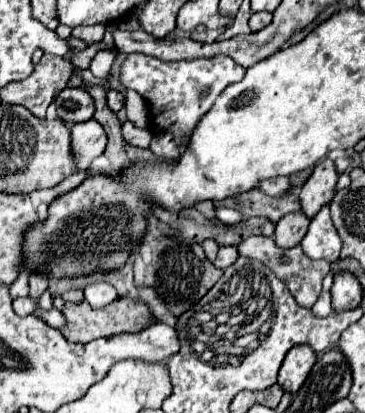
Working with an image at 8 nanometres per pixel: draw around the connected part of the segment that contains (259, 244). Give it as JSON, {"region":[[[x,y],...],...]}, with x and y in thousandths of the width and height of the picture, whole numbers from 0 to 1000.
{"region":[[[690,571],[690,576],[674,576],[658,596],[652,596],[652,610],[658,620],[668,625],[696,625],[696,630],[712,630],[723,634],[723,644],[734,644],[795,702],[795,712],[805,717],[805,726],[816,731],[816,741],[827,746],[855,746],[877,702],[882,702],[882,673],[904,659],[904,639],[899,634],[882,634],[882,630],[849,630],[838,625],[838,615],[827,610],[822,596],[805,596],[795,605],[773,605],[756,596],[756,586],[745,576],[729,576],[729,571]]]}

